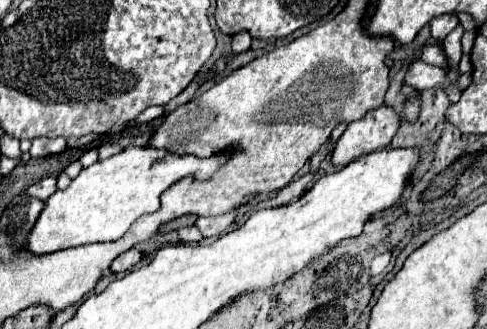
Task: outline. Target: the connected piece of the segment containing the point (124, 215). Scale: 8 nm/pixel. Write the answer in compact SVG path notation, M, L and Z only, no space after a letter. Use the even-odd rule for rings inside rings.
M151 145L125 147L121 153L83 169L67 189L55 191L45 201L45 209L41 211L29 235L27 249L35 255L41 255L87 243L115 241L125 235L127 229L141 215L155 213L161 207L159 199L163 191L167 191L171 185L179 183L185 177L191 177L195 181L207 181L237 153L241 153L239 145L217 151L211 157L175 155L165 149L155 149Z

